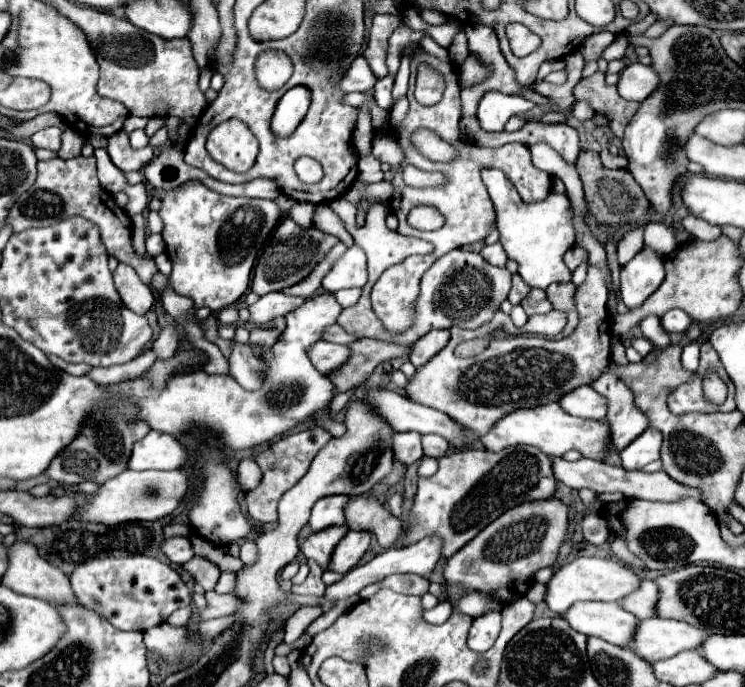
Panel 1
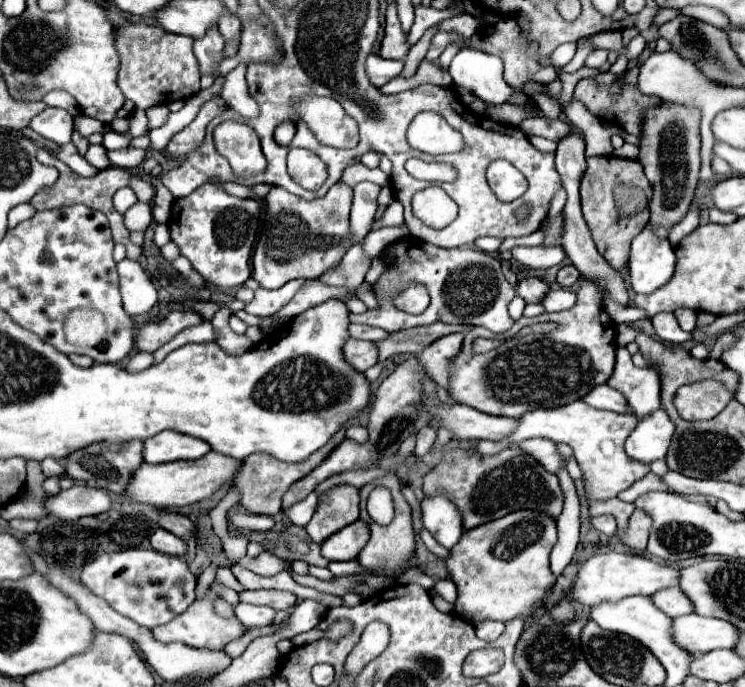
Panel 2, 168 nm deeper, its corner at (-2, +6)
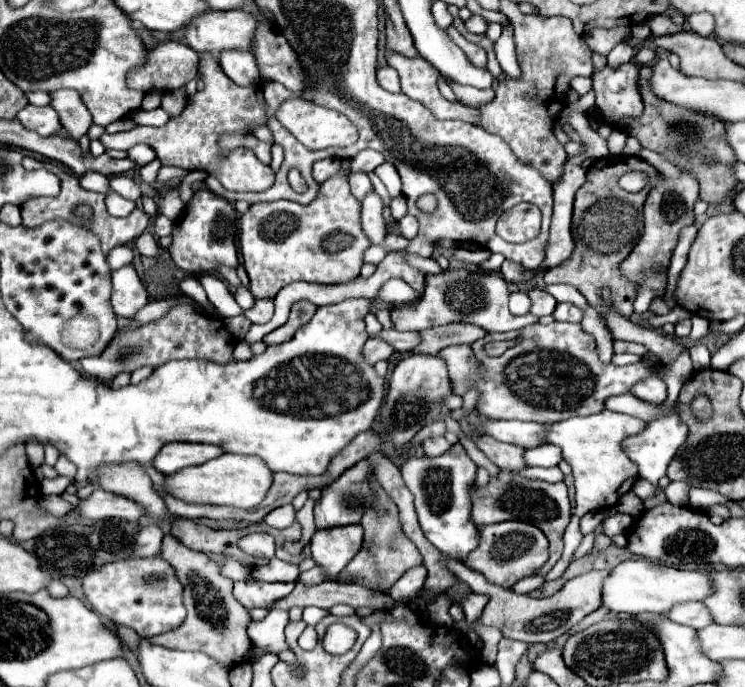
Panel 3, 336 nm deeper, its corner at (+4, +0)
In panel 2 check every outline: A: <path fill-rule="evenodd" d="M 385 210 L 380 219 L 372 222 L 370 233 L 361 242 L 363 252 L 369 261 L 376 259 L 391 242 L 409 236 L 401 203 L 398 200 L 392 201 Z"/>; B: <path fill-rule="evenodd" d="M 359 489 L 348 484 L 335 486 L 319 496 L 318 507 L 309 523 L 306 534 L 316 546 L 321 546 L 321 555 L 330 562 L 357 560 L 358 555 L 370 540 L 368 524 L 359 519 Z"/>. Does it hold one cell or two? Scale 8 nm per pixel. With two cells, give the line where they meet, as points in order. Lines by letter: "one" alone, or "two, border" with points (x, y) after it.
A: two, border (404, 224), (387, 227), (371, 230)
B: two, border (358, 519), (349, 522), (331, 534), (321, 545)

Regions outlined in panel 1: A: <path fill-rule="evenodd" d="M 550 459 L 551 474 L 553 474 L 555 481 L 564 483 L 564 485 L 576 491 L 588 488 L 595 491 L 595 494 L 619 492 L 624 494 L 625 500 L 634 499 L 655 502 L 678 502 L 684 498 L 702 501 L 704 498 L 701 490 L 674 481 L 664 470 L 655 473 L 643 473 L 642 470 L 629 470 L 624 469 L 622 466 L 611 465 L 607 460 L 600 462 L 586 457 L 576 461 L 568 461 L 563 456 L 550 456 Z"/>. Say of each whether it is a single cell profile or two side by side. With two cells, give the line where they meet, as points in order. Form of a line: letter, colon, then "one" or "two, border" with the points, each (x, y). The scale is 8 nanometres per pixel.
A: one

